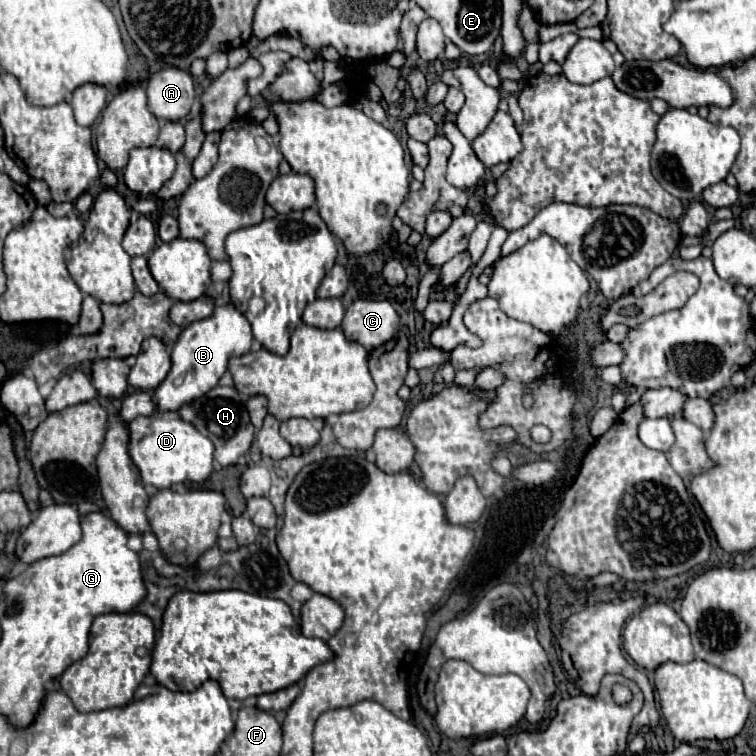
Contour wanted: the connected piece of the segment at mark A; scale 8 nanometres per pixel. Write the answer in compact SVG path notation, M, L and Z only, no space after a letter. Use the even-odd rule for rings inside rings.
M164 68L148 80L148 108L160 120L178 122L192 110L196 92L190 72Z

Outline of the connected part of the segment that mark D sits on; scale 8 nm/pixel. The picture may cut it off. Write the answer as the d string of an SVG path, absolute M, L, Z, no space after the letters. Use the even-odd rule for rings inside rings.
M158 414L158 416L140 416L128 424L130 428L130 456L140 470L142 484L152 484L154 488L170 488L170 484L192 480L204 482L212 474L212 452L214 444L202 436L190 422L184 422L178 414Z

